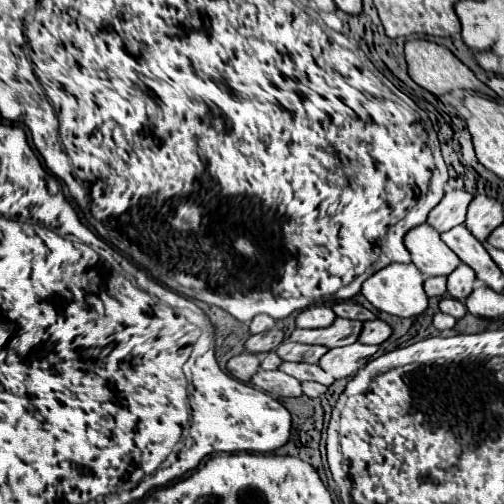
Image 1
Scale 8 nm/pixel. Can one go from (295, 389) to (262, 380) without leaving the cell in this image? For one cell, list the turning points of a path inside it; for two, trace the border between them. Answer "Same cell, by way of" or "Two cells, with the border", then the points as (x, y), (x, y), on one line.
Same cell, by way of (277, 382)

